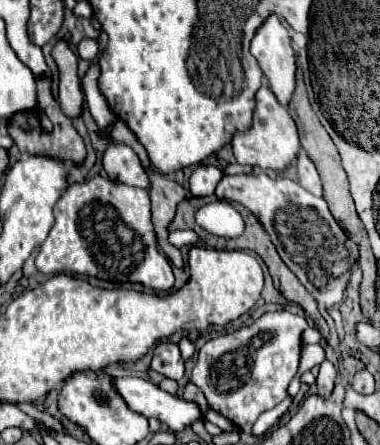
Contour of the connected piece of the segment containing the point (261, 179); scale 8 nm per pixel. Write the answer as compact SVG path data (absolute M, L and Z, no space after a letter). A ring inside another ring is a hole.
M268 174L224 176L214 192L218 200L240 202L262 222L284 264L298 276L302 286L314 296L322 310L342 302L344 288L358 262L358 246L332 218L324 198L316 198L290 178L270 178Z

